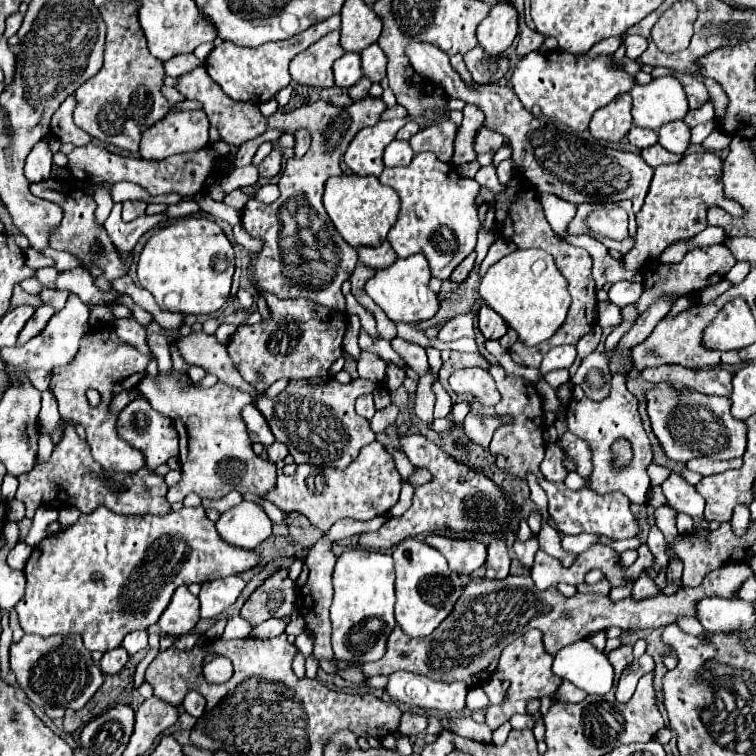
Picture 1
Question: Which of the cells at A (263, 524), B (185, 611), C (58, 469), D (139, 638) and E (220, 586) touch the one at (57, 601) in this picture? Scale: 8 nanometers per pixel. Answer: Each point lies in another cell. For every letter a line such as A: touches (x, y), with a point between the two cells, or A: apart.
A: touches (229, 543)
B: touches (170, 600)
C: touches (125, 515)
D: touches (129, 633)
E: touches (219, 577)

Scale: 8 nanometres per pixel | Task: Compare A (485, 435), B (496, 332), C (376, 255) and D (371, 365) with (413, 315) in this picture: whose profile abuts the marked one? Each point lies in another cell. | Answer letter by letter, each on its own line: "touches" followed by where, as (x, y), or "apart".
A: apart
B: apart
C: touches (387, 265)
D: apart

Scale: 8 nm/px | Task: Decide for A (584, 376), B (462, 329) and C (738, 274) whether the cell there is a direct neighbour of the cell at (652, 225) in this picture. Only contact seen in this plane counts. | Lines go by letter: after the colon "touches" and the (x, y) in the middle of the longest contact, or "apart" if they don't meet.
A: apart
B: apart
C: apart

